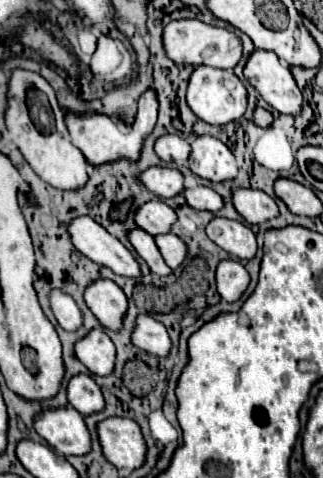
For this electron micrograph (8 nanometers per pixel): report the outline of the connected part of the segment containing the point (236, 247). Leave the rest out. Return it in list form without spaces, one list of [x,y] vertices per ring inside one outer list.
[[[213,218],[207,226],[207,236],[237,260],[251,260],[257,254],[257,238],[253,230],[237,220]]]

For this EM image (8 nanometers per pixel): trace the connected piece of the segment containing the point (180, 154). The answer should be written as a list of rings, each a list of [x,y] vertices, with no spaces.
[[[167,134],[155,142],[155,152],[165,162],[185,162],[191,154],[191,146],[185,138]]]

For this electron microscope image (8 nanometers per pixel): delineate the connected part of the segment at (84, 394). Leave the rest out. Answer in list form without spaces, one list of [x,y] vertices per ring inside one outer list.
[[[77,374],[71,378],[71,382],[67,386],[67,398],[69,398],[71,406],[83,416],[101,412],[105,408],[101,388],[87,374]]]

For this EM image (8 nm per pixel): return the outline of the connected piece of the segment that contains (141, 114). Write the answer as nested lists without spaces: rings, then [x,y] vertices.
[[[153,90],[145,92],[138,100],[137,113],[131,128],[122,128],[120,122],[115,122],[113,118],[105,114],[91,114],[91,116],[77,116],[77,114],[67,114],[65,122],[71,134],[71,142],[83,152],[83,156],[89,160],[91,166],[101,166],[107,162],[117,162],[117,160],[139,160],[143,142],[151,134],[157,122],[159,104],[157,104],[157,94]]]

